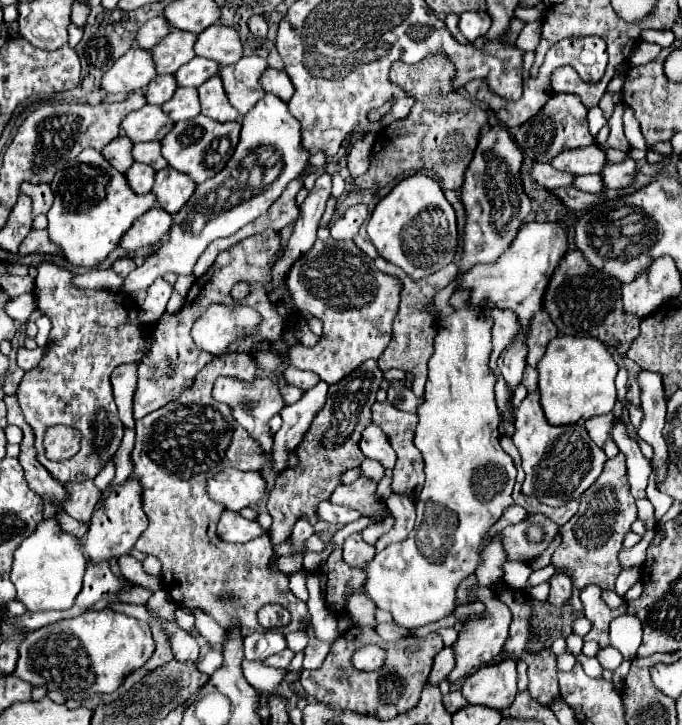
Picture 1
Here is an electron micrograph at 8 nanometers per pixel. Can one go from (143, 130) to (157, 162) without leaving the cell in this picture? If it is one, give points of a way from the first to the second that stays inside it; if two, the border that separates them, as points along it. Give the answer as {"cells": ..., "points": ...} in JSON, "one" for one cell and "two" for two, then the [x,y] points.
{"cells":"two","points":[[133,144],[160,141]]}

